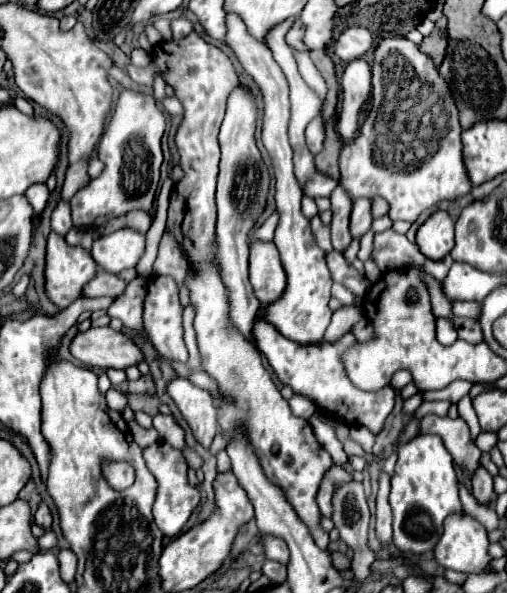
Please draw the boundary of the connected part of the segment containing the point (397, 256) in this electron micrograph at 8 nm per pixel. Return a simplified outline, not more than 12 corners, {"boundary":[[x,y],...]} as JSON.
{"boundary":[[395,230],[375,234],[371,258],[381,272],[413,264],[443,280],[453,264],[433,262]]}

